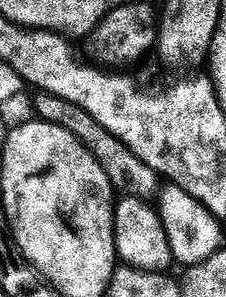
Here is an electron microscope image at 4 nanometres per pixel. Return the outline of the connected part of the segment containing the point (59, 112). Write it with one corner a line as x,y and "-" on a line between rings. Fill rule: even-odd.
39,91
34,100
34,108
37,119
46,120
49,124
60,126
68,130
81,142
87,150
104,166
104,174
108,174
110,183
122,194
133,194
138,198
149,197
149,192
157,193
160,188
158,184
158,172
145,164
137,154
133,152
122,140
113,136
96,122
92,114
88,114
78,104
72,103
59,96
53,96
51,92

